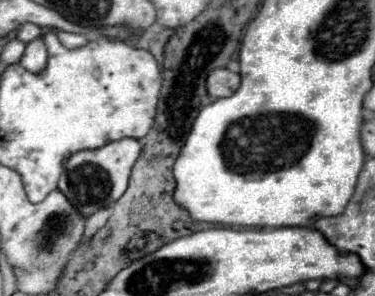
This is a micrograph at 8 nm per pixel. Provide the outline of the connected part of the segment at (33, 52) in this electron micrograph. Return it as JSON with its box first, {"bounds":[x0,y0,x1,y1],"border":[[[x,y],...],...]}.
{"bounds":[21,37,47,71],"border":[[[43,37],[39,39],[33,39],[31,43],[27,43],[25,47],[25,53],[21,57],[21,65],[27,69],[27,71],[41,71],[47,63],[47,47],[43,43]]]}

